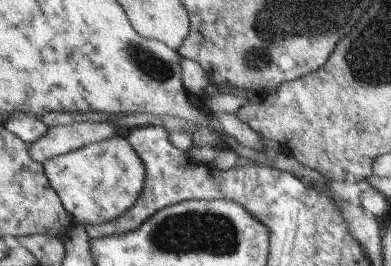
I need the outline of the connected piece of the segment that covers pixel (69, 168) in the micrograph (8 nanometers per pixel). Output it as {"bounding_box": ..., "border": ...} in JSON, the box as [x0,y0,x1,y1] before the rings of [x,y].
{"bounding_box":[46,135,145,227],"border":[[[119,135],[51,159],[46,164],[46,173],[71,213],[73,222],[83,227],[103,225],[118,219],[135,205],[145,181],[143,161],[128,139]]]}

